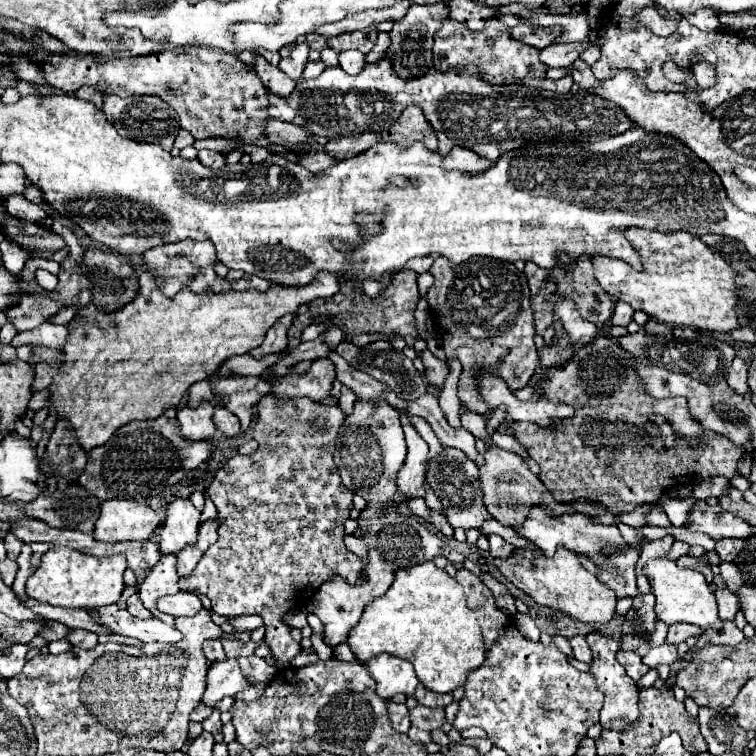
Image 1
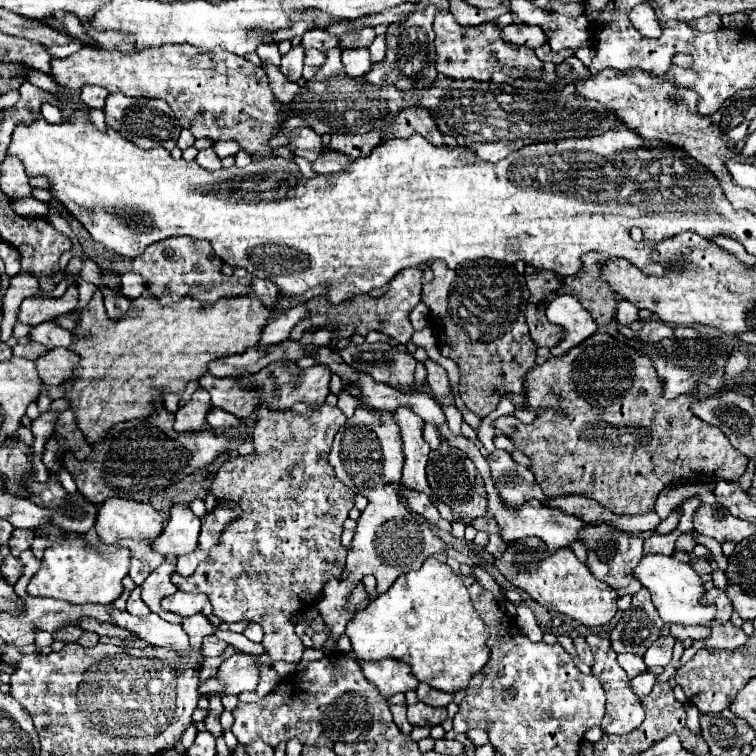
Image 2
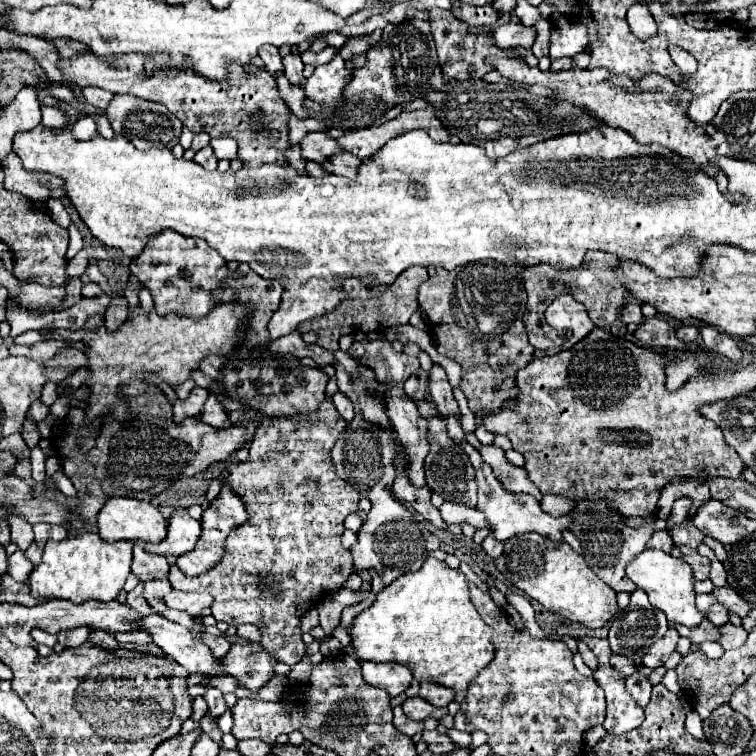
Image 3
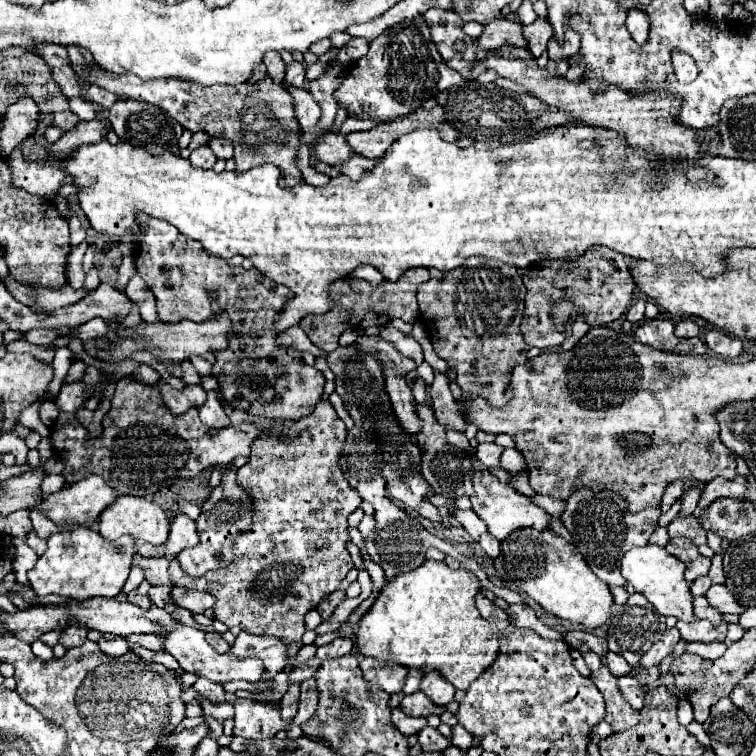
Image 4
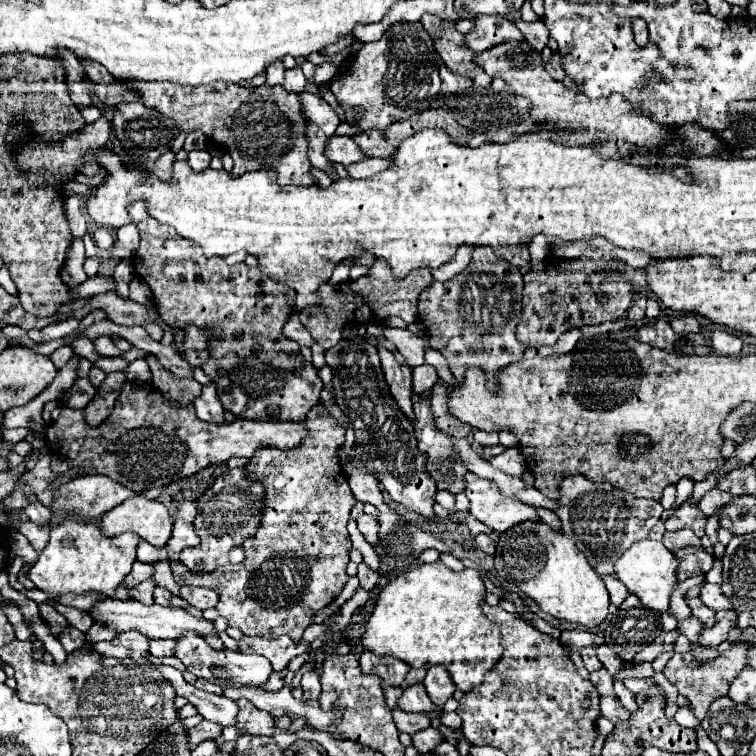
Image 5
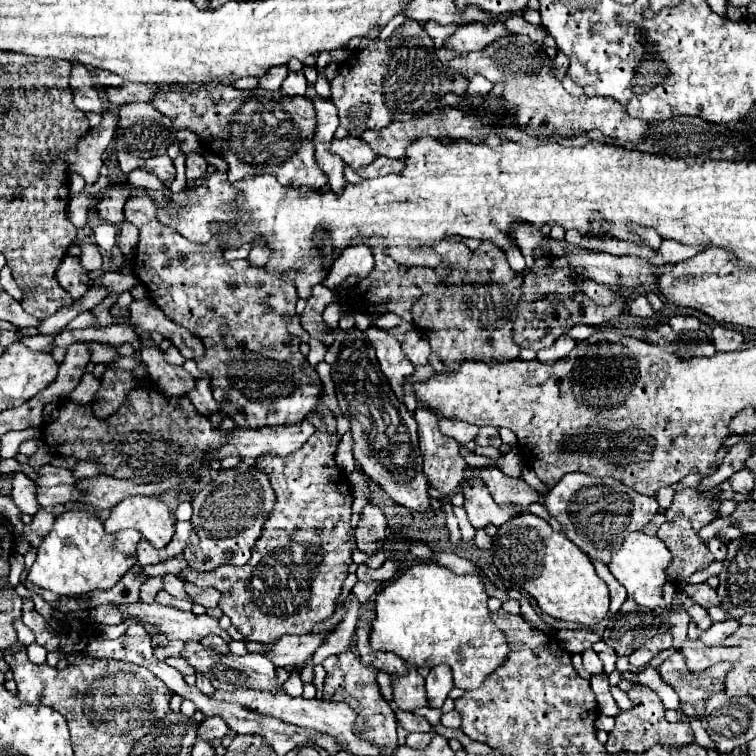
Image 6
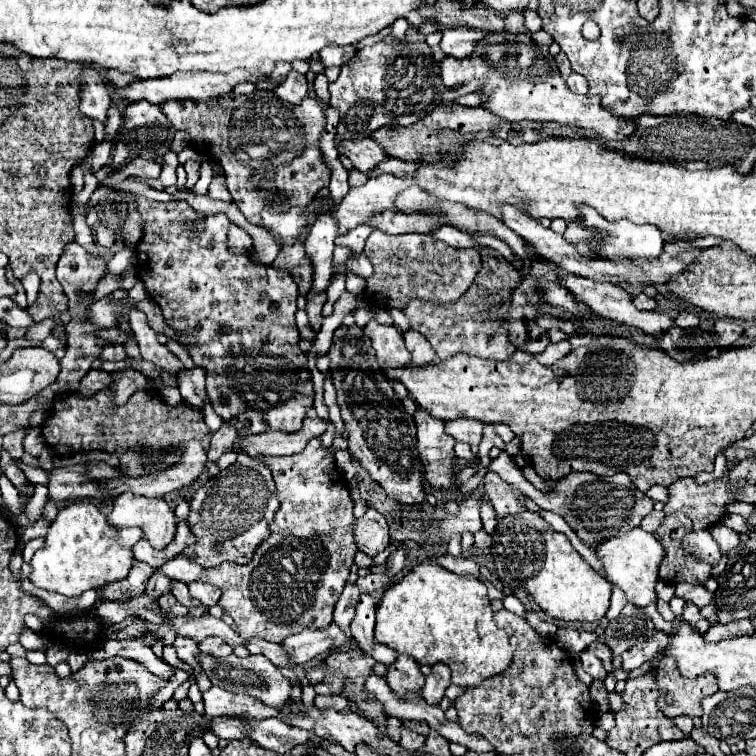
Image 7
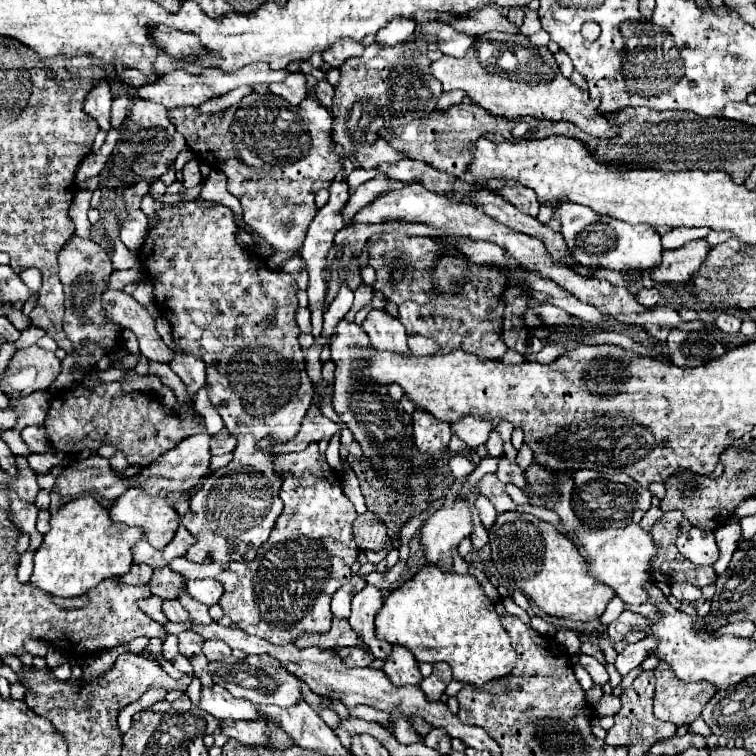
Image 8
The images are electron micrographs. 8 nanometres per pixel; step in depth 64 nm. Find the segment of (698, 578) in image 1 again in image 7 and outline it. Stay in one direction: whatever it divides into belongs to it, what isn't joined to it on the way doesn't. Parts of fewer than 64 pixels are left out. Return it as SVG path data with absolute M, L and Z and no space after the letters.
M634 528L622 536L616 536L616 538L610 538L606 542L598 544L596 554L604 562L606 578L624 590L628 602L632 602L640 608L656 602L654 586L660 580L658 566L660 566L660 560L664 558L664 546L660 546L660 542L656 540L654 534L648 534L642 528Z

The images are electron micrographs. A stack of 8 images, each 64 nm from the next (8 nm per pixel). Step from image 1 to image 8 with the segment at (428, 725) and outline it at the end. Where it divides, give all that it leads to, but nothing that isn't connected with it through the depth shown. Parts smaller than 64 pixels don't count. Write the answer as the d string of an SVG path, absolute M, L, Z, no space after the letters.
M400 646L392 648L390 660L384 662L382 670L388 676L388 680L398 688L408 686L408 684L418 686L420 680L422 680L422 674L418 670L416 658L412 656L412 652L408 652L406 648L400 648Z

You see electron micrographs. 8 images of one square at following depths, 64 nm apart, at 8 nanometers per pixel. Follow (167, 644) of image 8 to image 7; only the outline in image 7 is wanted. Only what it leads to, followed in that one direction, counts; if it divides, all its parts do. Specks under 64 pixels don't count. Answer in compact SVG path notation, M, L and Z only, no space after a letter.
M172 645L163 647L163 660L174 668L182 669L189 674L193 673L193 668L177 657L175 648Z

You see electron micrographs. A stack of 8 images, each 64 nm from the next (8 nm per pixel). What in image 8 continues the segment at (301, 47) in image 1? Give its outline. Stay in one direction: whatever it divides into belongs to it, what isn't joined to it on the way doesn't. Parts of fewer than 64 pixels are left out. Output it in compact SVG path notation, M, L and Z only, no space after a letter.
M294 72L284 82L270 84L270 92L296 106L306 98L306 76L302 72Z

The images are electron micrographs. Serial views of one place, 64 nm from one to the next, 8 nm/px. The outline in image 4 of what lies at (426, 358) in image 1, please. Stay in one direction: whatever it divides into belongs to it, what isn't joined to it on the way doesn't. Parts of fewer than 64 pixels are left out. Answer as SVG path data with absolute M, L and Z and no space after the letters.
M434 372L434 382L430 386L430 396L432 396L432 410L436 420L442 426L454 426L456 430L464 430L464 416L456 404L456 400L450 394L448 388L448 378L442 372Z

